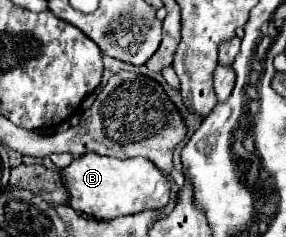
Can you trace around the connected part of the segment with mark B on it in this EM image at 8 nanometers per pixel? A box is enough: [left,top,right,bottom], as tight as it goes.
[61,155,171,221]

